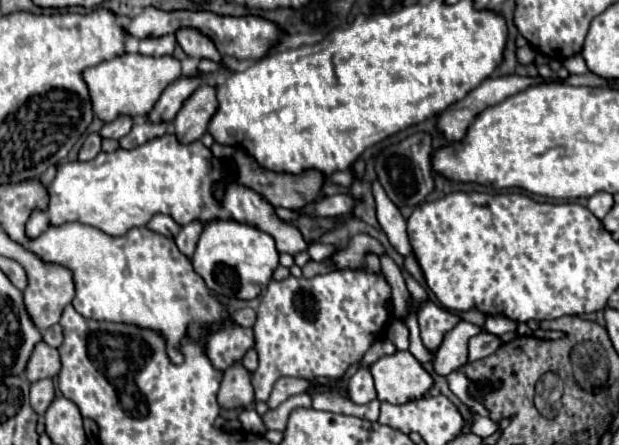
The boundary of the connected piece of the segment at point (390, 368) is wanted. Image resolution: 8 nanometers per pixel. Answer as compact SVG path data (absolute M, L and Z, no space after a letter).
M397 351L377 359L369 367L379 401L407 403L421 399L433 385L431 375L409 351Z

